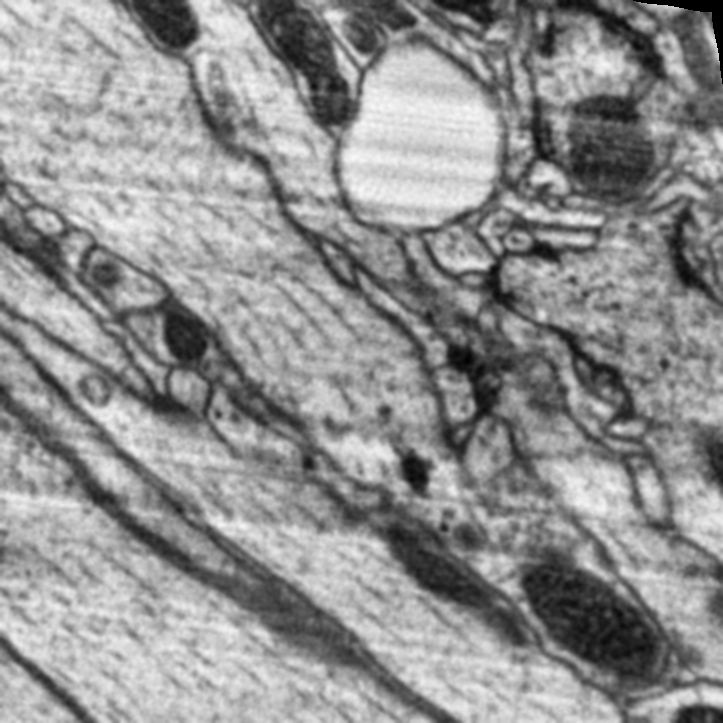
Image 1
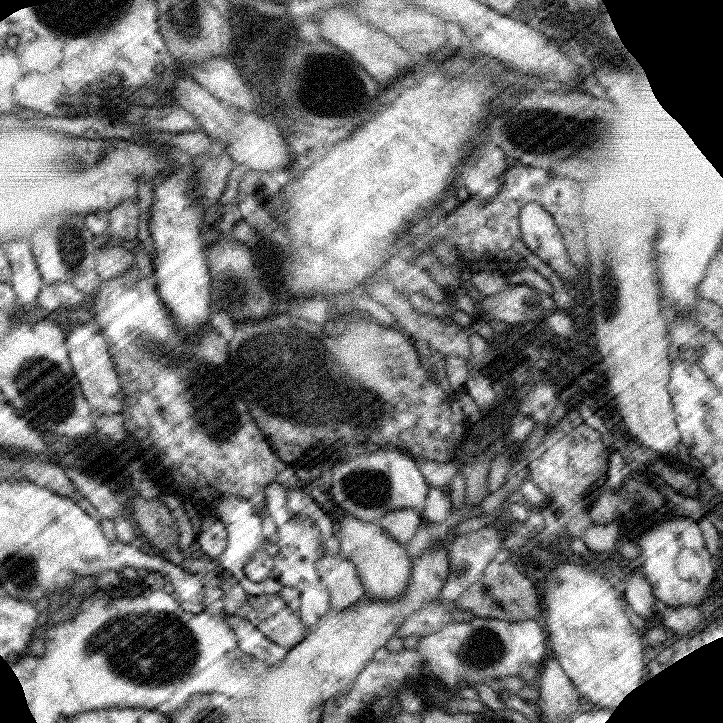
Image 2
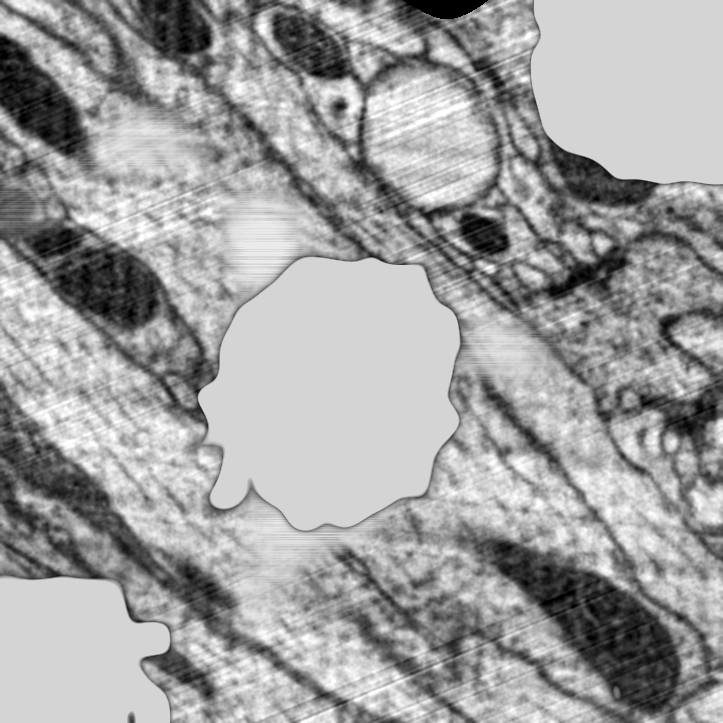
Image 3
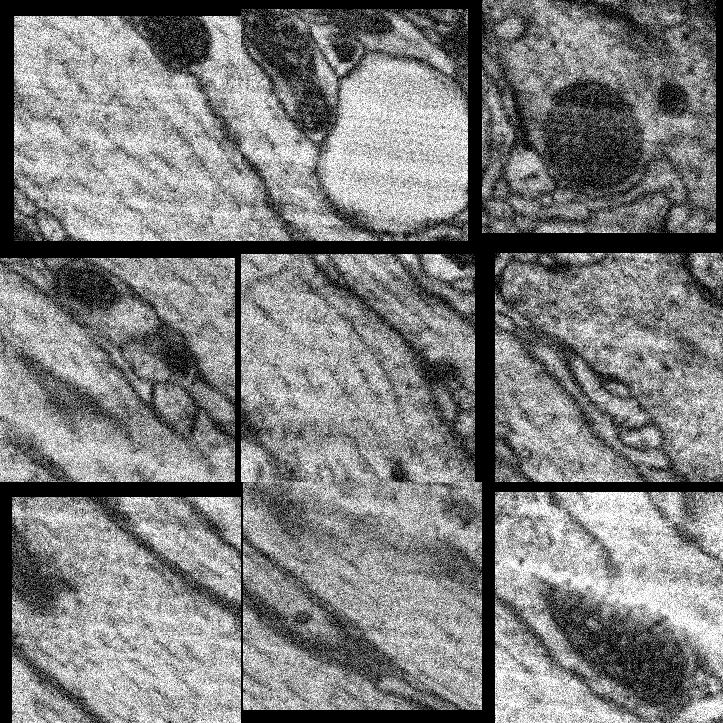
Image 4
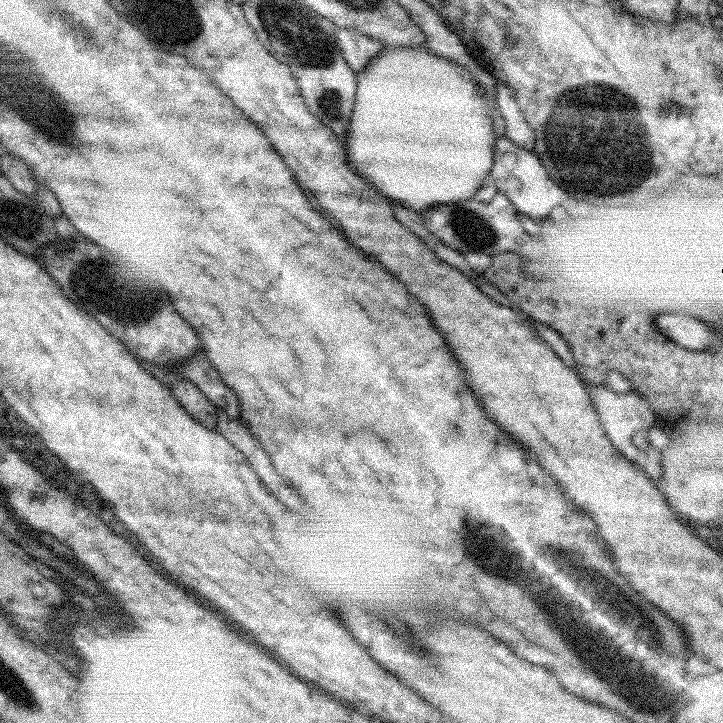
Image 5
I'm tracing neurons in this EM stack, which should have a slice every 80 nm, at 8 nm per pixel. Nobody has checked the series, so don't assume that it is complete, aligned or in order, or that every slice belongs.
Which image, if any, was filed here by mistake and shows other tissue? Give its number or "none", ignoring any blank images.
2

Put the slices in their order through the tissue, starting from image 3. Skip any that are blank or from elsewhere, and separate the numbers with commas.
3, 5, 4, 1

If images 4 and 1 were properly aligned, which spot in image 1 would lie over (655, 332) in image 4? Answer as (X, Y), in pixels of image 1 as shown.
(651, 324)

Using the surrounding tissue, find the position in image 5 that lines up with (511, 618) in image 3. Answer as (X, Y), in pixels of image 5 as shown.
(519, 626)

